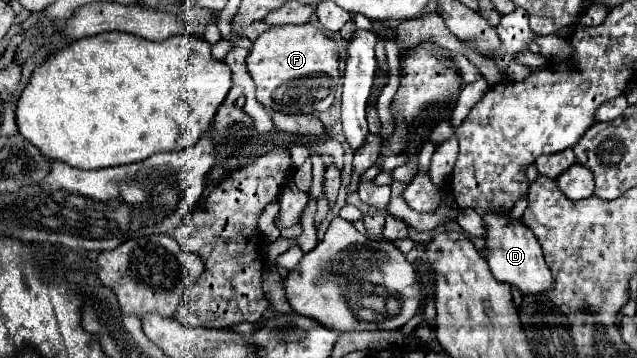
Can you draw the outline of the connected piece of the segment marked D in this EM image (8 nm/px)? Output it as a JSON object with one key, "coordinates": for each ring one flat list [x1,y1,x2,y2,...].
{"coordinates":[[484,214,486,222,490,222,490,234,486,236,486,246,490,246,490,258,488,266,494,274,494,278,498,282,510,284,516,290,520,290,520,294,542,294,546,290,554,288,554,278,544,262,542,256,542,248,538,244,538,240,534,238,534,234,530,234,530,230,526,226,522,226,518,220,508,224,508,216,506,214]]}

